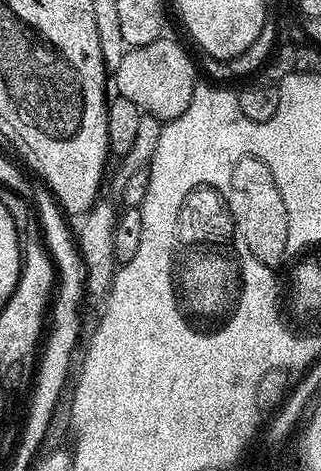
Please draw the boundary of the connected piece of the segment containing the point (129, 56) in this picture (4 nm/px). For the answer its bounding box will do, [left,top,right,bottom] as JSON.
[112,35,200,123]

